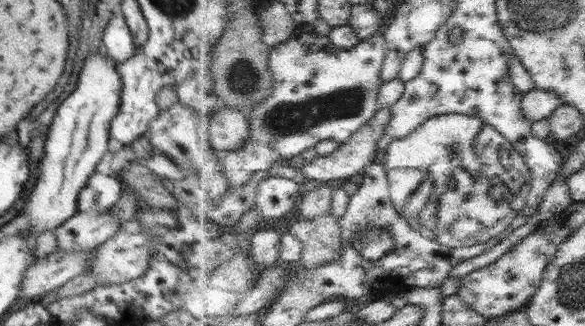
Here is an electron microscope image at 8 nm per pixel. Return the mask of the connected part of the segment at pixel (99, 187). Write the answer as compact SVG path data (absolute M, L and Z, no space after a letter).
M94 172L89 182L78 193L77 209L79 211L103 211L117 205L123 194L123 185L113 175Z

